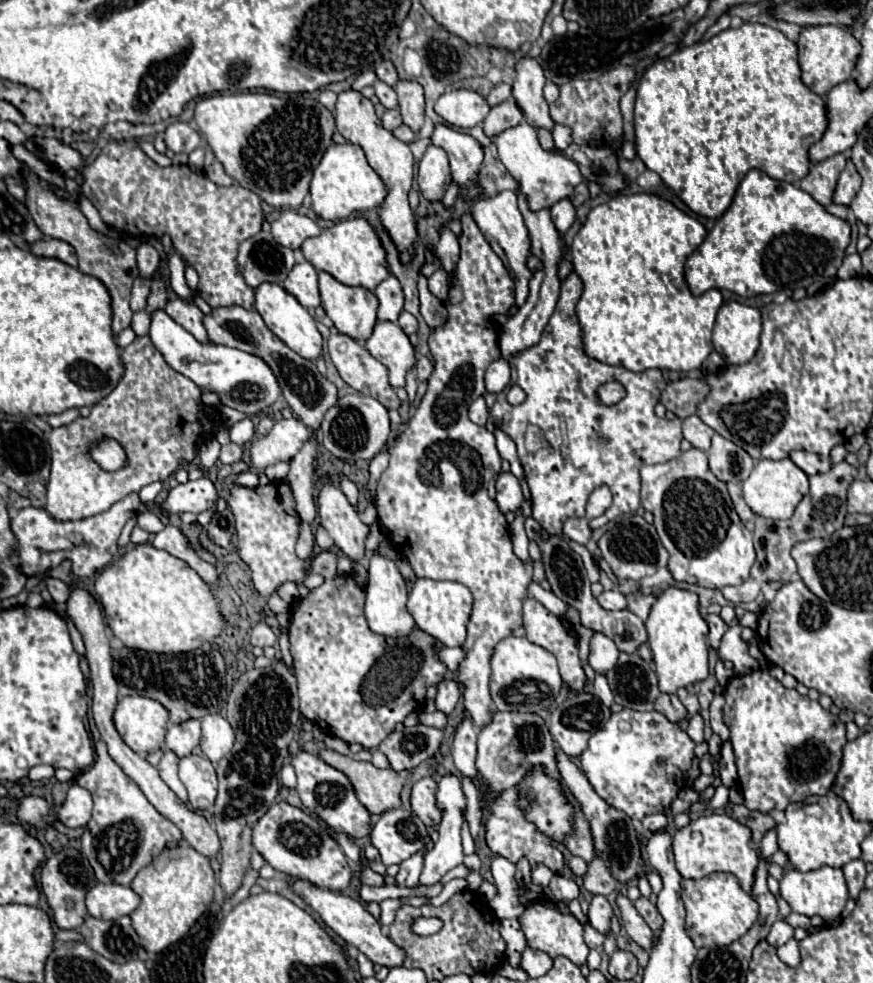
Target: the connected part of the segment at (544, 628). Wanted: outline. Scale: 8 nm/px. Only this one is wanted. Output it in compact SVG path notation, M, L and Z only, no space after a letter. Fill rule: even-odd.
M526 598L524 600L524 624L522 626L526 630L526 638L532 644L542 646L544 650L548 650L548 652L552 652L556 656L560 676L562 676L564 688L568 692L580 692L580 690L584 690L584 686L588 686L588 678L584 674L584 668L580 664L580 656L578 656L578 638L562 618L548 612L540 602L536 602L532 598Z

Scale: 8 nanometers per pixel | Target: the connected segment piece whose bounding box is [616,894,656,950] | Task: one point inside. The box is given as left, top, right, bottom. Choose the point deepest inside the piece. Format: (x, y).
(637, 929)

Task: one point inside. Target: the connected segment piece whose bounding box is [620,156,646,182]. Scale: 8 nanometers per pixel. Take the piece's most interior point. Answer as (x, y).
(633, 169)

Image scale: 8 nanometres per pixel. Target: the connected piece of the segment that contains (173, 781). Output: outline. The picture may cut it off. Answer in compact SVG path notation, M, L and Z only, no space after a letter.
M166 750L164 756L162 756L162 760L160 760L160 764L158 764L158 772L160 772L160 778L170 786L170 790L176 792L176 796L182 802L186 802L188 800L186 788L184 788L184 784L178 778L178 762L180 762L180 758L174 752Z

